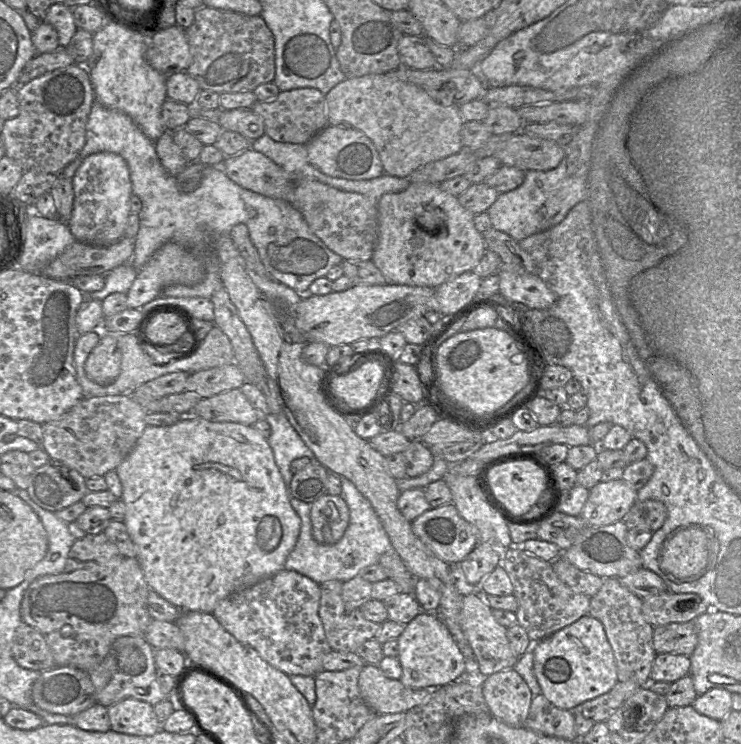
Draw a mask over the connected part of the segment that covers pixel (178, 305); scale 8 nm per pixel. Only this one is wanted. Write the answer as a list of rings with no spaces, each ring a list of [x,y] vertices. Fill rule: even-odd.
[[[160,297],[143,307],[143,312],[159,307],[175,308],[181,311],[191,323],[194,319],[214,321],[213,303],[210,299],[192,297]]]

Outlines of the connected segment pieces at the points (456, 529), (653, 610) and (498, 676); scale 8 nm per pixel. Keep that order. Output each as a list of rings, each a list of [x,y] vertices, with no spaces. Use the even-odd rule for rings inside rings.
[[[452,502],[437,508],[430,508],[417,517],[411,525],[414,534],[433,554],[451,565],[458,565],[478,544],[475,529],[459,514]]]
[[[670,591],[644,598],[644,619],[654,628],[669,623],[693,621],[709,611],[709,604],[698,594],[676,594]]]
[[[514,668],[481,678],[480,683],[491,715],[509,726],[524,726],[534,696]]]

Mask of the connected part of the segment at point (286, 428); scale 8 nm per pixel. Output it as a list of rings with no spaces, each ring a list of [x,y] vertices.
[[[283,412],[268,414],[263,417],[271,426],[271,435],[268,442],[273,450],[276,465],[286,486],[289,487],[294,476],[290,468],[292,461],[301,457],[316,460],[315,455]]]

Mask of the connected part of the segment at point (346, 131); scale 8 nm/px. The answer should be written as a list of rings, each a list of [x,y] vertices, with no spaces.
[[[328,124],[306,144],[306,147],[309,162],[328,176],[367,180],[384,173],[373,142],[365,133],[353,127]]]

